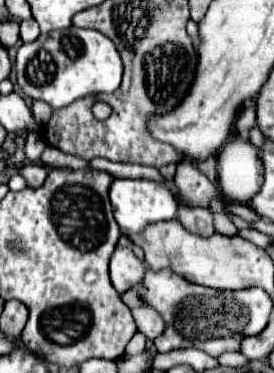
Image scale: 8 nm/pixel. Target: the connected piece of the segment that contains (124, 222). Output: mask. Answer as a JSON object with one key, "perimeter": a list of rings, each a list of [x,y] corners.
{"perimeter":[[[115,179],[109,191],[109,197],[115,211],[115,221],[121,227],[121,233],[125,235],[137,235],[149,223],[173,219],[177,213],[177,201],[173,193],[169,191],[169,187],[165,187],[163,183],[147,181],[147,179]]]}

